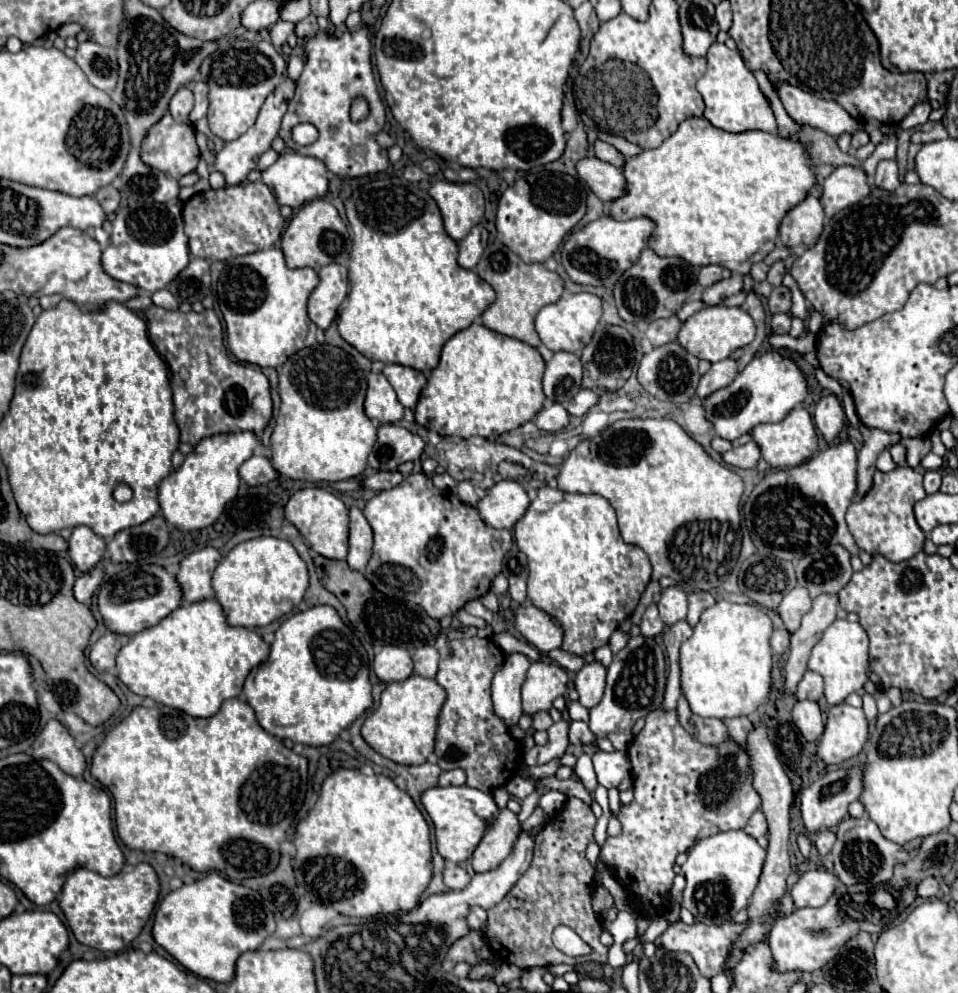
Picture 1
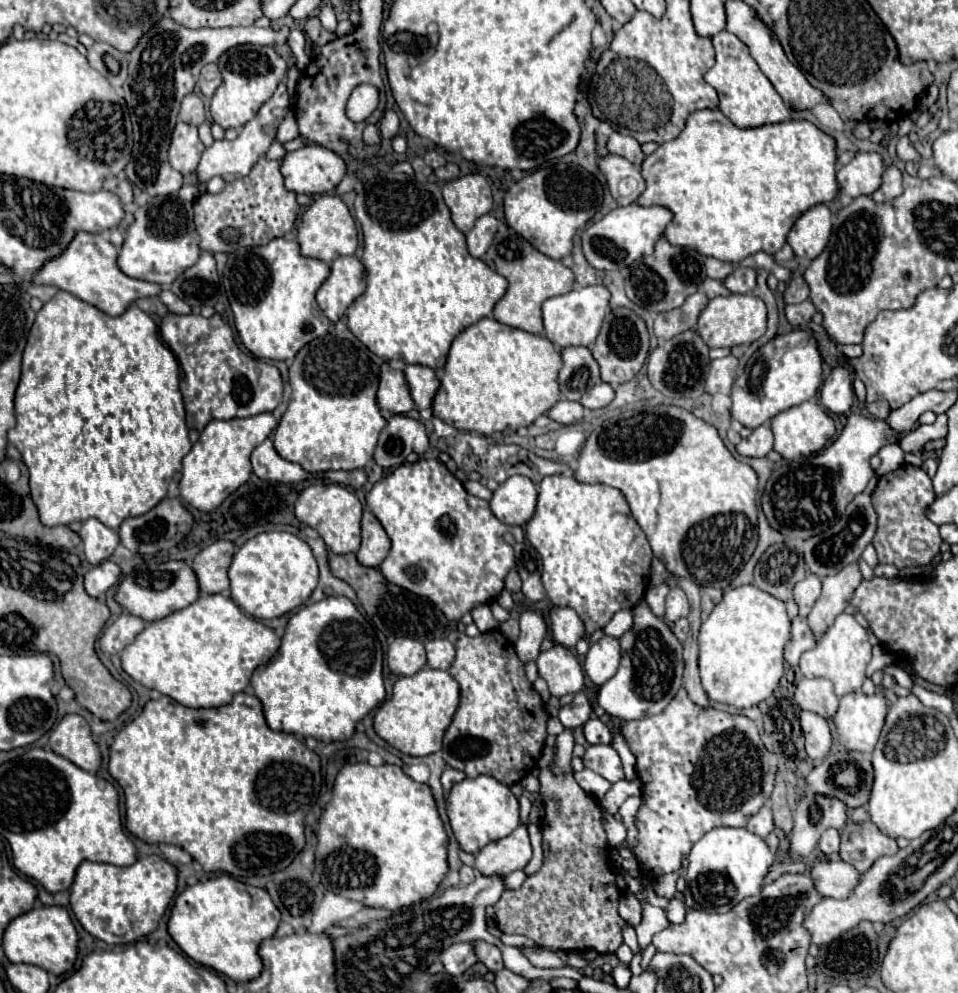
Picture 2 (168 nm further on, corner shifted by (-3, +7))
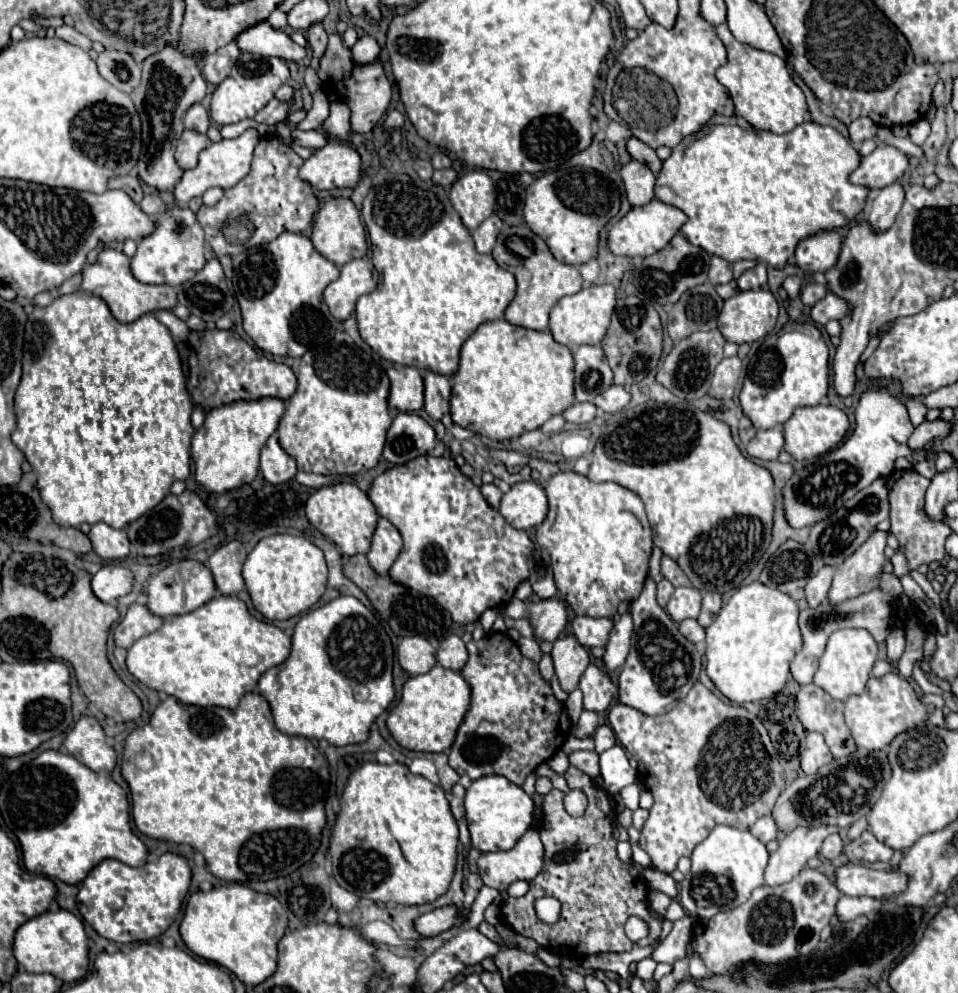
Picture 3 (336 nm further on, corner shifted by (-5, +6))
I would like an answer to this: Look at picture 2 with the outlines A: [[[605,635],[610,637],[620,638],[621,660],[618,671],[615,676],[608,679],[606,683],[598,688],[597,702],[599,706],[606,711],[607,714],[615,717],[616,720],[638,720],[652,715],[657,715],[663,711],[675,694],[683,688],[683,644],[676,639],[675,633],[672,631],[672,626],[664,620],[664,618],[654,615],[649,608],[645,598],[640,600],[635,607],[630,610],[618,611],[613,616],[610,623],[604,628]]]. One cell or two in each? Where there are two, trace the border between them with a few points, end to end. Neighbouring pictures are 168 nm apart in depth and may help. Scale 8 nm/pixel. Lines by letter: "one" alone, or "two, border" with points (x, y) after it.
A: two, border (630, 610), (632, 617), (631, 625), (619, 637)

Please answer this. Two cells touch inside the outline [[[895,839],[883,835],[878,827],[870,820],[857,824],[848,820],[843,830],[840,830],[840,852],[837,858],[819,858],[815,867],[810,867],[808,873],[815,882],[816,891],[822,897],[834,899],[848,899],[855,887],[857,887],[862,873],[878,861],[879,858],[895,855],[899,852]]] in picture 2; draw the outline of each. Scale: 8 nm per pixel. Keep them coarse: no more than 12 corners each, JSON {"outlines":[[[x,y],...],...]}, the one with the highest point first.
{"outlines":[[[848,820],[838,857],[861,874],[879,858],[895,855],[896,840],[870,820]],[[839,857],[808,871],[824,898],[848,899],[860,871]]]}

